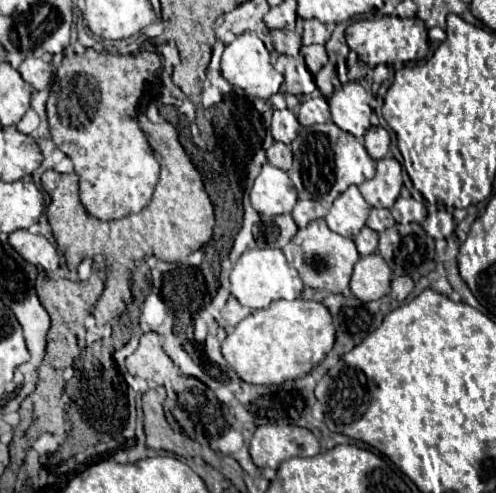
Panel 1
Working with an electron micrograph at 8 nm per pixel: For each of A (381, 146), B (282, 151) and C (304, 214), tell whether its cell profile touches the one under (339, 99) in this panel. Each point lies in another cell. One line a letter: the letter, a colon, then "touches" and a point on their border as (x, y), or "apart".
A: touches (365, 134)
B: apart
C: apart

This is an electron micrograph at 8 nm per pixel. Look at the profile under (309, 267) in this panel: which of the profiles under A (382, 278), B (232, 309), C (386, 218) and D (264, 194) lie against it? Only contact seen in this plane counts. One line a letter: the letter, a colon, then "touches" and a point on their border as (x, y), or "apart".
A: touches (351, 276)
B: apart
C: apart
D: apart

